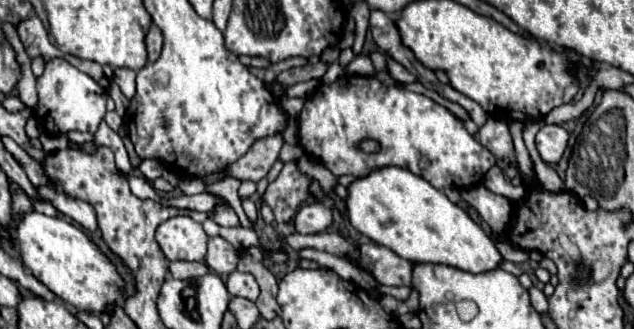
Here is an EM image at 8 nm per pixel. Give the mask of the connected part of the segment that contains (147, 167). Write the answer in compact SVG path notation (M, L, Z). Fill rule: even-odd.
M144 159L138 169L140 169L140 173L142 173L148 181L154 181L156 177L162 175L162 165L156 163L156 159Z

